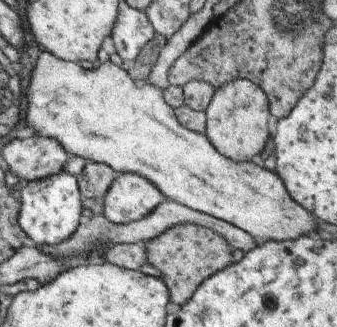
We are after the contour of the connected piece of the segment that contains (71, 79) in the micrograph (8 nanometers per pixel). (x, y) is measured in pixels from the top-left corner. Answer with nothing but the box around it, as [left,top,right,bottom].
[26,50,318,242]

